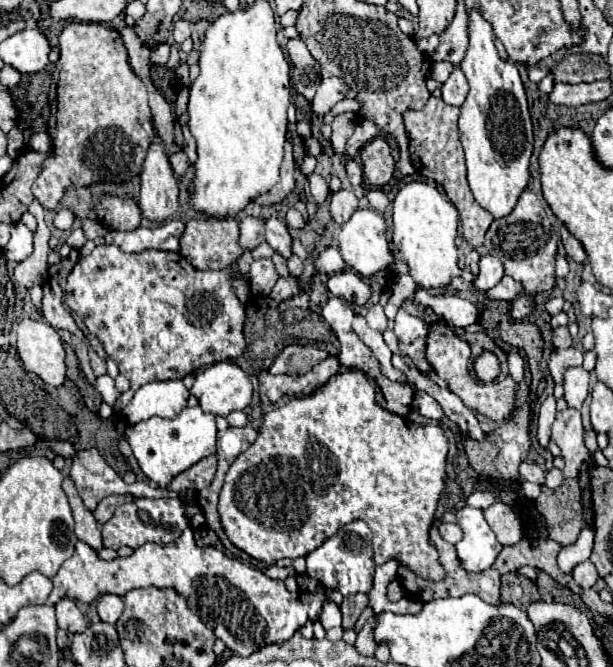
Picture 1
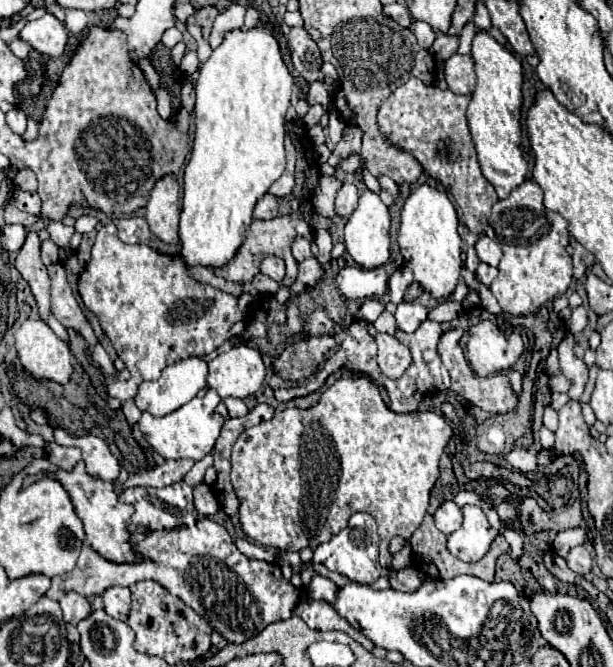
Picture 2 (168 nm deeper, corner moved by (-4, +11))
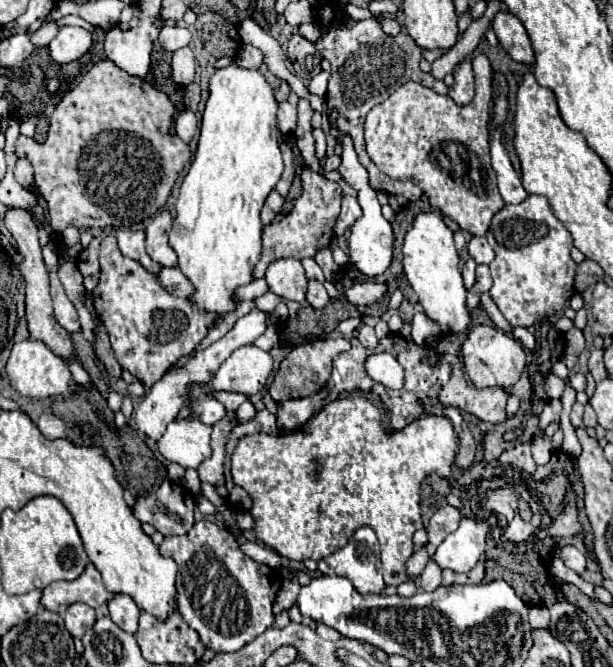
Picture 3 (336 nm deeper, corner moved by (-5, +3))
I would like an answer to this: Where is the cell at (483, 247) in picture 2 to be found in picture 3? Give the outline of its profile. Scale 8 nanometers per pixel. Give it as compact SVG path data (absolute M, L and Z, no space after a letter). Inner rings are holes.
M473 236L467 244L467 250L471 254L471 258L477 262L477 264L491 264L491 260L495 258L495 252L493 248L489 246L487 238L485 236Z

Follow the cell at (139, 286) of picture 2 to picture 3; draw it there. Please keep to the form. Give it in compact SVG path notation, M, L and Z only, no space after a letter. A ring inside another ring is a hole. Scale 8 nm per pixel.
M113 236L101 242L101 278L93 290L95 312L105 324L119 364L151 388L181 356L193 352L213 326L213 314L199 310L187 298L171 296L139 262L125 258Z

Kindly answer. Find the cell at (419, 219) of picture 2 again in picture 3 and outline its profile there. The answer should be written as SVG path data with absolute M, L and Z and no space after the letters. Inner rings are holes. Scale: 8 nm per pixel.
M421 212L415 216L413 228L407 232L403 244L403 268L427 318L437 322L443 334L465 334L471 324L471 314L465 300L467 290L459 270L459 254L453 244L453 232L445 226L441 214Z

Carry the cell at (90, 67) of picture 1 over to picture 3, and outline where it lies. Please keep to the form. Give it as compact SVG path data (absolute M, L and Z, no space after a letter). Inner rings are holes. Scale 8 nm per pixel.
M109 60L97 62L83 80L63 96L51 114L47 140L37 144L31 138L17 138L17 154L25 156L35 170L35 190L47 202L49 224L55 232L67 226L77 228L119 228L153 218L167 202L179 172L191 158L189 144L171 136L175 106L169 96L144 79L129 76Z

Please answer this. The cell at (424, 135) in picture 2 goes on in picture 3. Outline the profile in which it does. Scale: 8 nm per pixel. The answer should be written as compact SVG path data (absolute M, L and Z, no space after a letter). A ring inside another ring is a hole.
M485 54L475 56L473 66L477 66L477 94L471 104L457 106L449 96L439 96L417 82L407 82L399 86L383 104L369 110L365 118L365 142L369 158L381 172L393 180L413 180L429 198L429 204L443 216L455 220L459 228L471 236L485 236L491 218L505 206L505 202L499 194L497 176L489 158L489 116L493 98L491 66Z

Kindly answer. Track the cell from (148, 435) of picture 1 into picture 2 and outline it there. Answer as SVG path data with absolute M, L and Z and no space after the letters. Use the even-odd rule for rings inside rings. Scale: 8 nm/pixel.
M208 390L206 396L192 398L188 404L180 406L172 414L156 418L156 416L144 412L140 422L138 422L138 428L144 434L144 438L148 440L148 444L162 458L166 458L166 460L178 460L178 458L200 460L200 458L204 458L206 454L212 452L212 448L214 448L214 444L220 436L222 424L224 424L224 418L216 412L218 402L220 402L220 396L214 390Z

